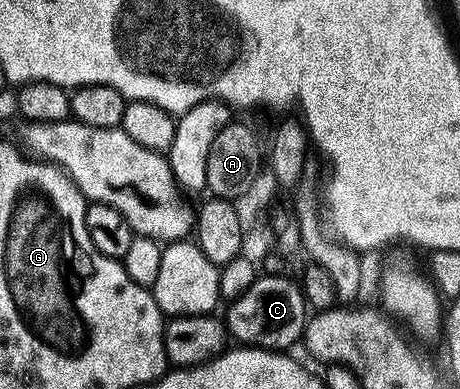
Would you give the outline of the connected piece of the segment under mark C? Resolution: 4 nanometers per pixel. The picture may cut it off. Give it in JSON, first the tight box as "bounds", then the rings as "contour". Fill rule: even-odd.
{"bounds":[224,275,308,351],"contour":[[[286,275],[259,276],[252,283],[252,287],[248,287],[248,291],[244,291],[244,295],[233,298],[227,305],[230,306],[226,309],[224,324],[229,336],[233,338],[233,340],[235,337],[235,339],[238,340],[235,342],[241,343],[243,346],[286,351],[289,350],[289,345],[294,345],[297,341],[299,344],[299,342],[303,340],[308,320],[308,306],[306,304],[305,295],[302,293],[297,280],[289,281]]]}

